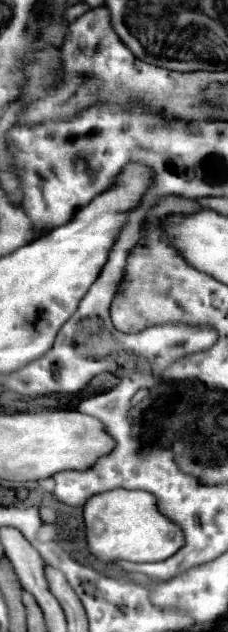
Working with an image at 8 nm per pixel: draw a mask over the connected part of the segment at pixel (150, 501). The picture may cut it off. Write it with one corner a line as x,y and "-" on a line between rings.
109,490
93,496
83,510
85,532
91,554
103,562
161,562
183,548
183,530
163,516
157,508
157,498
143,490

